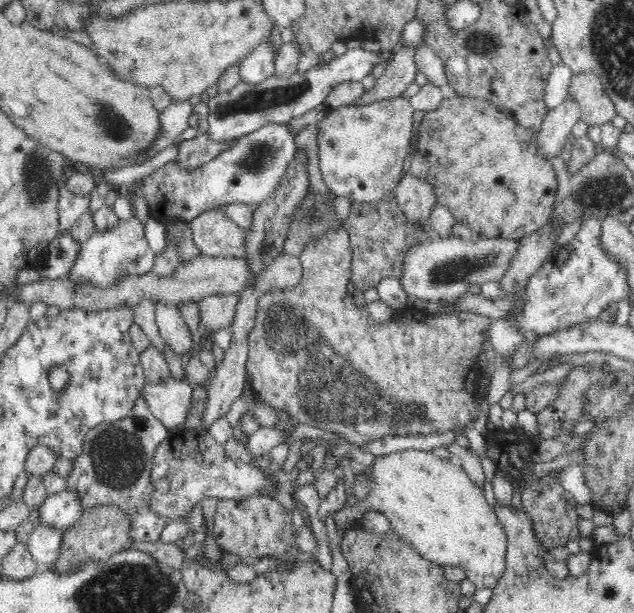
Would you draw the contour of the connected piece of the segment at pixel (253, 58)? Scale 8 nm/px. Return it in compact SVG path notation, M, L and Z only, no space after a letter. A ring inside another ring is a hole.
M266 39L241 61L239 67L241 81L248 85L258 85L272 77L275 58L270 39Z

